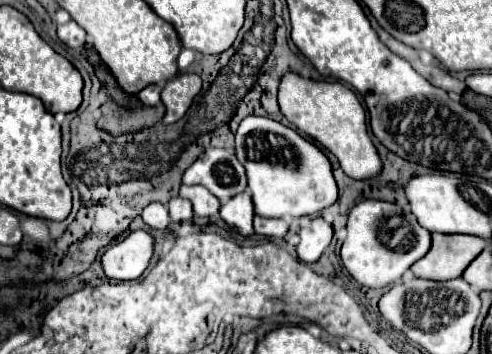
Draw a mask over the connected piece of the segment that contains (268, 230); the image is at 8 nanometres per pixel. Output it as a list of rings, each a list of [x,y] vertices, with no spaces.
[[[254,216],[254,230],[260,236],[268,236],[268,238],[284,238],[286,230],[288,230],[288,222],[286,220],[276,220],[276,218],[262,218],[262,216]]]

